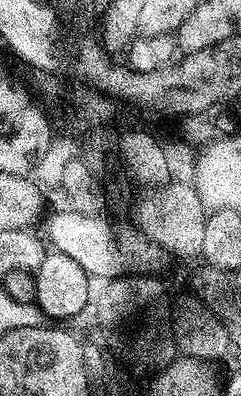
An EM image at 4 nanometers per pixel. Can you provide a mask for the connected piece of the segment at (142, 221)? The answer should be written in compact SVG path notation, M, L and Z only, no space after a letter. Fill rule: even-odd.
M168 182L142 189L139 201L135 204L133 223L147 236L167 248L170 253L180 252L183 256L196 256L201 253L205 235L205 222L209 212L204 208L194 183L175 184Z

